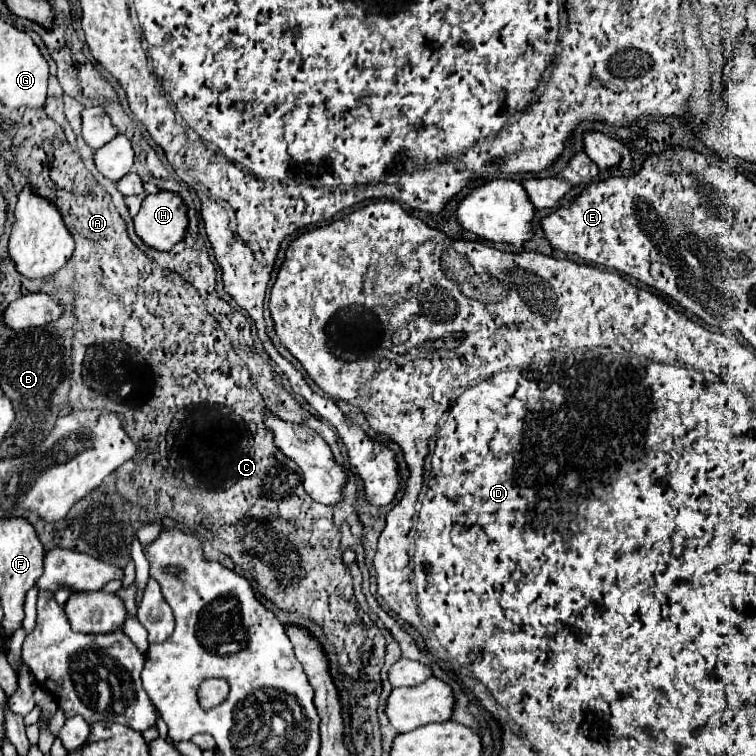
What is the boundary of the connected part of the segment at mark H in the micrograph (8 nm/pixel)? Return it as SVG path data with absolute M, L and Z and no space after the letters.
M161 190L149 194L141 202L139 214L133 218L137 236L151 248L171 250L185 238L187 232L187 204L175 192Z

